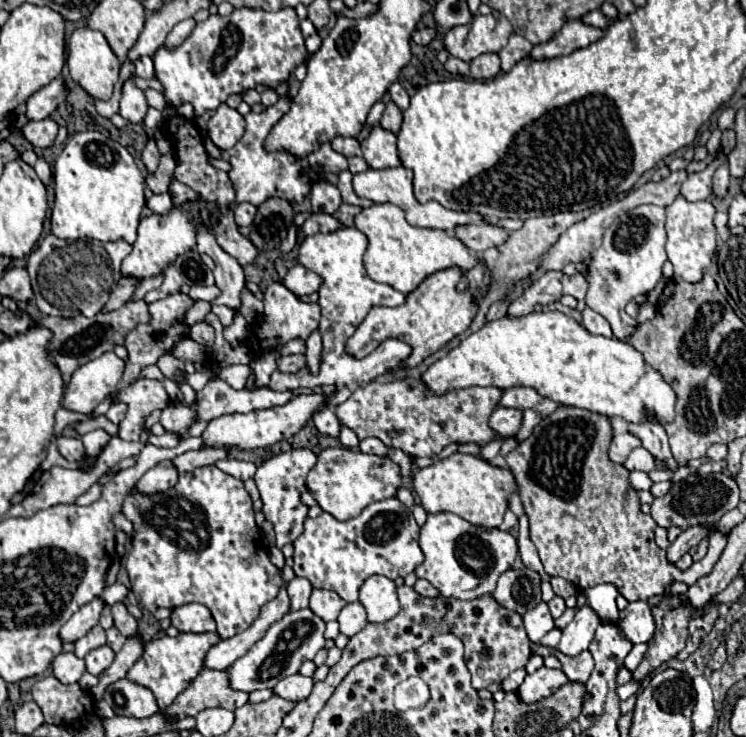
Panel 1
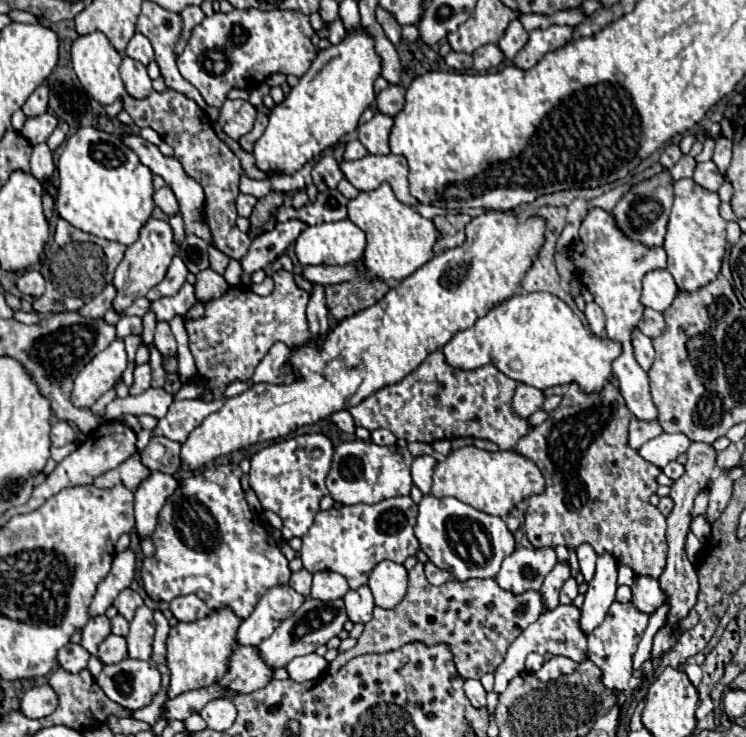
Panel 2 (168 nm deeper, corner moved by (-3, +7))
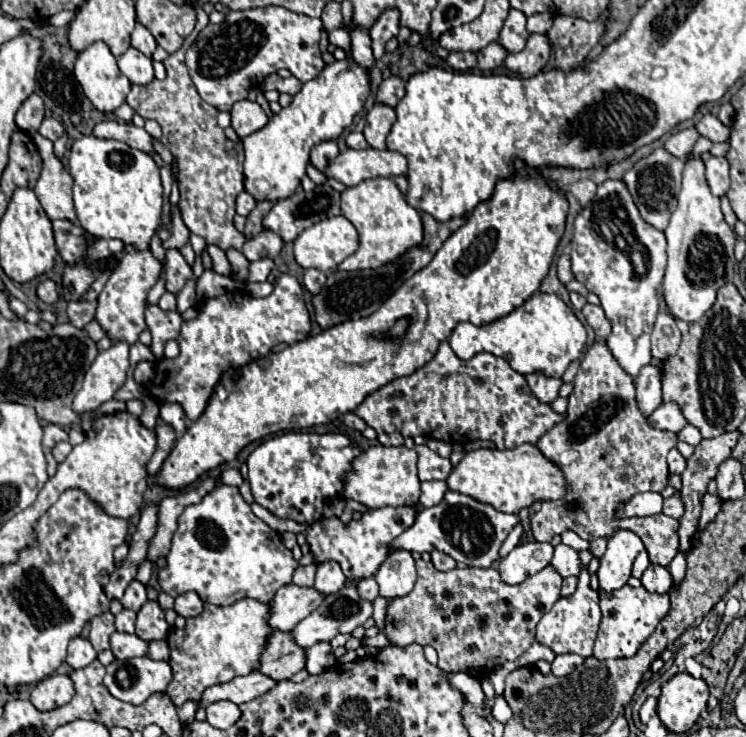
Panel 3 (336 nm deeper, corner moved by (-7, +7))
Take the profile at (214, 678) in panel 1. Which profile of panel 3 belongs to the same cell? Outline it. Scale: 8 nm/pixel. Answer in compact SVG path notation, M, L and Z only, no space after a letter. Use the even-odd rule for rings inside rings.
M273 631L261 655L261 671L277 681L283 681L301 671L305 667L305 661L305 649L295 643L291 633Z

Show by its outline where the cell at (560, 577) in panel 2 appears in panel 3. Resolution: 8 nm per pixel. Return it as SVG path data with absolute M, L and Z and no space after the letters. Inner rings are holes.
M559 543L559 545L555 547L555 555L553 555L551 565L559 571L561 577L579 575L579 571L581 571L581 559L579 559L579 553L577 553L573 547L563 545L563 543Z

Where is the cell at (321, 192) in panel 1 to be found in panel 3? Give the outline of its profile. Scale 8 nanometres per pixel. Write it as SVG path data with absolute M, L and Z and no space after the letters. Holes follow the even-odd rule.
M321 141L321 143L317 143L313 149L311 149L311 163L319 169L319 171L323 171L323 167L331 161L331 159L335 159L335 155L339 155L339 149L337 149L337 141Z

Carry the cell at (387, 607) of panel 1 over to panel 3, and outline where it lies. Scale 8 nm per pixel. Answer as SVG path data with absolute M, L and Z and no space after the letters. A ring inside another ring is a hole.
M393 551L375 573L375 581L379 583L379 593L383 597L403 597L407 595L417 579L417 569L413 555L409 551Z

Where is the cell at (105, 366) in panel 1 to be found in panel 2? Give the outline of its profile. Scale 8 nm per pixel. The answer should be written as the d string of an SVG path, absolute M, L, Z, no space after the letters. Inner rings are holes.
M121 339L95 355L77 375L71 401L75 407L91 407L105 391L109 391L127 367L127 353Z

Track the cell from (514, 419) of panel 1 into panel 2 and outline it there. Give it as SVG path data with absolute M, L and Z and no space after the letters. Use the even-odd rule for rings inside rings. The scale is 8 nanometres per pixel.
M519 385L515 389L515 395L513 395L513 401L511 401L511 409L517 417L521 419L527 419L531 413L535 413L537 409L541 409L545 397L543 397L543 391L541 389L535 389L535 387L527 387L527 385Z

